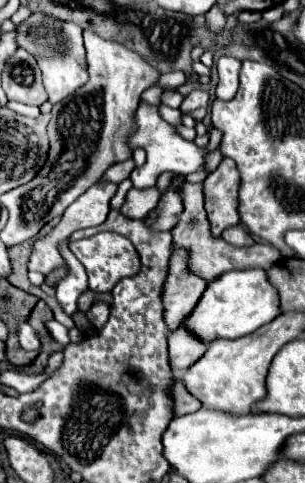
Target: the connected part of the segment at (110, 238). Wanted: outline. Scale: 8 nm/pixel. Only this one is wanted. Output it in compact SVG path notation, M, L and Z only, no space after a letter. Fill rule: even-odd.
M101 232L87 240L69 242L69 248L77 256L77 260L85 266L87 276L89 276L89 288L93 292L109 292L117 284L117 280L139 272L139 260L137 260L137 252L133 244L127 238L117 236L113 232Z

